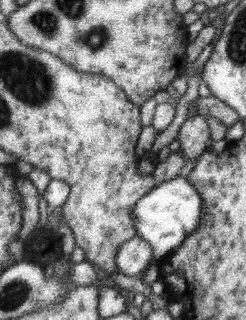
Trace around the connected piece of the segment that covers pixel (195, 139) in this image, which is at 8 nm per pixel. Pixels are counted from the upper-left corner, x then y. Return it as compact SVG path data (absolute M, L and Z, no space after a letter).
M200 115L188 117L180 127L177 140L185 162L194 163L212 142L206 118Z

